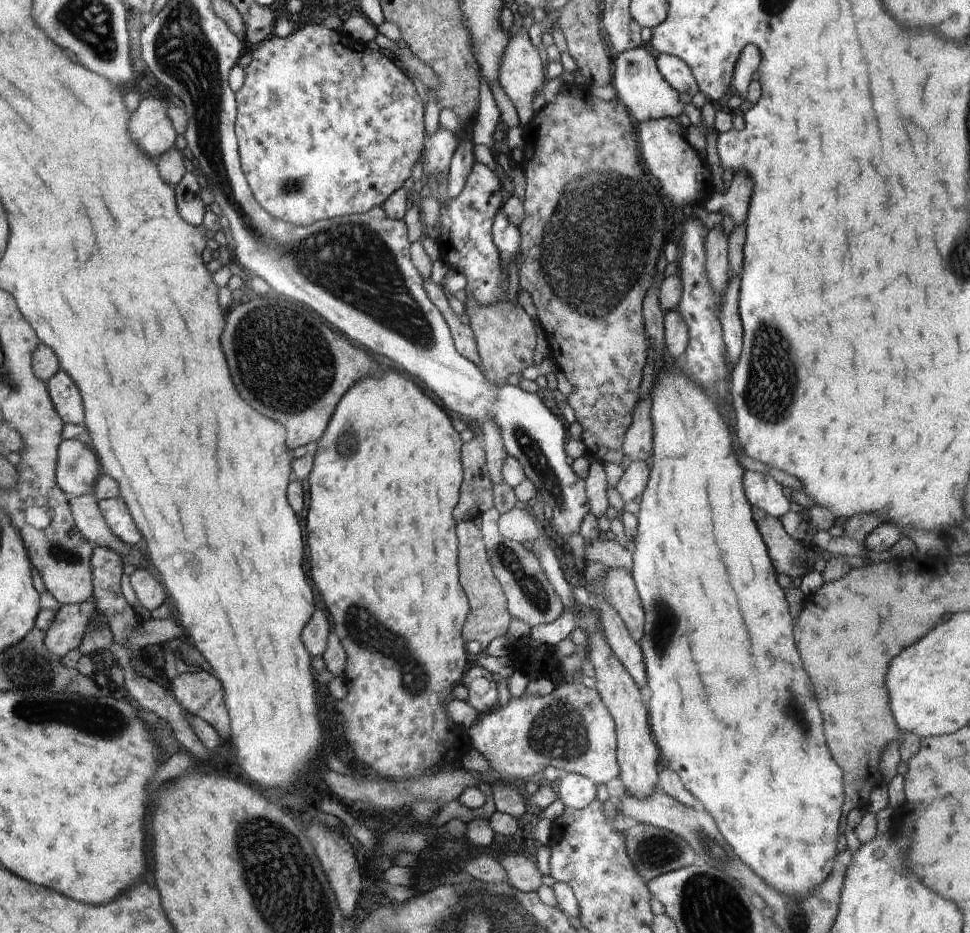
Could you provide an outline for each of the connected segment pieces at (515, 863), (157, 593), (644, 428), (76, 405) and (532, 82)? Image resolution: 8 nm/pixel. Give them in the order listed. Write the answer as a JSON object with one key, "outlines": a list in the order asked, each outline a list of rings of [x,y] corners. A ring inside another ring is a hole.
{"outlines":[[[[507,853],[500,860],[507,872],[508,882],[518,890],[529,893],[542,886],[542,873],[537,864],[520,854]]],[[[136,569],[130,575],[130,584],[139,604],[149,609],[150,612],[158,608],[168,598],[162,582],[158,580],[152,570]]],[[[650,394],[637,400],[633,408],[633,419],[626,431],[622,452],[631,461],[646,461],[652,456],[652,418],[650,418]]],[[[57,372],[45,383],[54,408],[63,422],[84,424],[84,406],[74,380],[66,372]]],[[[521,18],[517,24],[514,37],[510,35],[509,45],[506,47],[505,56],[502,57],[501,60],[499,84],[514,105],[519,118],[520,127],[524,127],[524,129],[528,126],[537,111],[537,106],[534,106],[534,104],[536,104],[534,99],[538,95],[539,90],[543,88],[545,82],[542,73],[544,65],[542,65],[542,60],[538,53],[539,50],[531,44],[527,36],[527,22],[524,18]]]]}

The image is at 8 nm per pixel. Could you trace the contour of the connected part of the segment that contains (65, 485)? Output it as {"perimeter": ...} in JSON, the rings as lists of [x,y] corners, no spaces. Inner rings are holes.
{"perimeter":[[[62,439],[57,448],[55,477],[66,494],[76,497],[92,494],[100,474],[100,463],[90,446],[76,439]]]}

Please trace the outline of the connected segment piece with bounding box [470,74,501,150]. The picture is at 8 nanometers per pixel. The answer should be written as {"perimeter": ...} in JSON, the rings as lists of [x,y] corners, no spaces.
{"perimeter":[[[481,75],[480,77],[480,102],[473,126],[473,139],[470,140],[474,145],[486,146],[495,149],[498,145],[494,139],[494,132],[501,127],[501,114],[497,107],[491,88],[486,84]]]}

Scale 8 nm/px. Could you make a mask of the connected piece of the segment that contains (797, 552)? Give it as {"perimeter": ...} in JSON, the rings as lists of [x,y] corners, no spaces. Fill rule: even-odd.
{"perimeter":[[[752,506],[754,522],[758,526],[758,532],[768,548],[770,560],[774,568],[782,574],[788,574],[792,579],[806,572],[806,553],[809,545],[794,540],[782,526],[779,518],[773,517],[766,511]]]}

